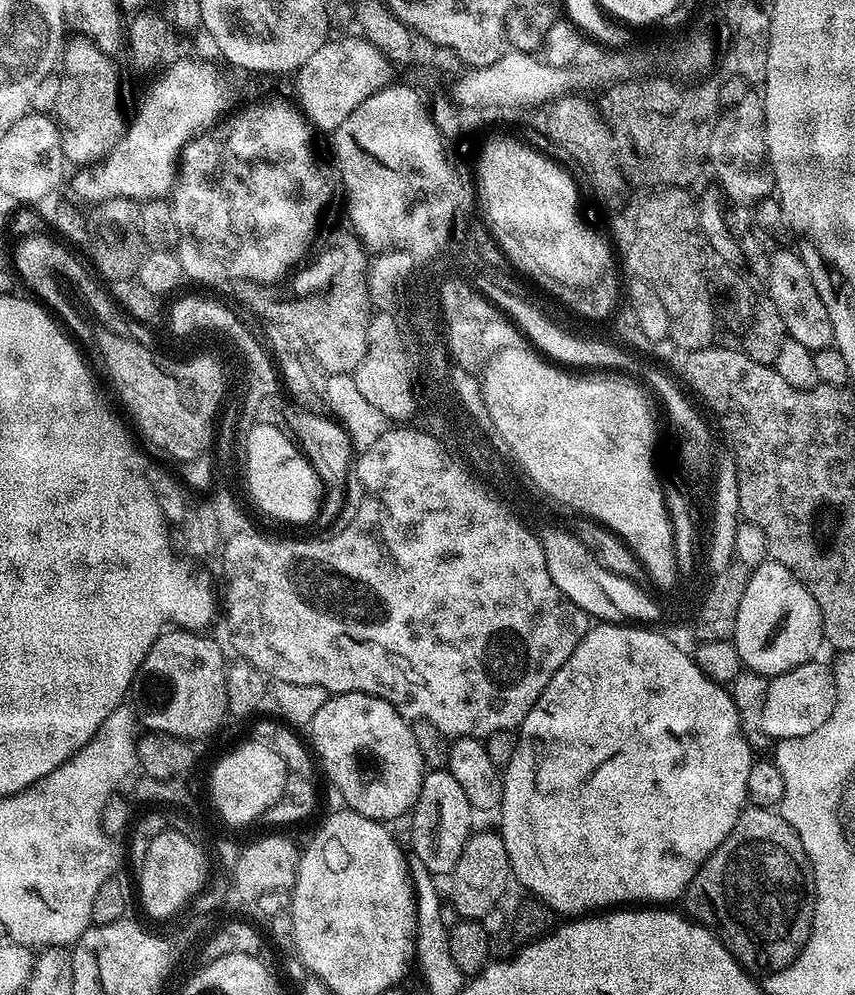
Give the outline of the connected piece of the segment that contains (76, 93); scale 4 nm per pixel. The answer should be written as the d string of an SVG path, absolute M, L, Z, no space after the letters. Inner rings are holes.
M80 36L77 40L69 39L64 45L62 57L62 72L67 83L72 83L63 93L58 105L58 124L62 129L60 137L64 147L64 158L69 165L75 166L95 166L105 157L111 155L117 144L123 139L126 131L126 120L124 122L124 112L120 109L120 72L116 69L116 64L109 53L103 52L96 45L95 39Z

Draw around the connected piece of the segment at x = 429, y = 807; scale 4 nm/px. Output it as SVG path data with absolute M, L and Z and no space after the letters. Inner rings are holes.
M447 770L425 771L418 802L410 813L411 851L418 858L422 858L422 866L426 866L426 870L430 870L433 877L447 877L454 870L468 837L474 831L472 816L474 817L474 810L470 806L470 798L466 798L462 786L458 786L457 780Z

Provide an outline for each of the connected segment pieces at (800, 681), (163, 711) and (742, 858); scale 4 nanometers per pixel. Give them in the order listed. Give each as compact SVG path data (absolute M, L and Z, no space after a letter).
M811 660L795 667L794 670L786 671L782 675L769 679L767 686L765 705L760 708L759 726L763 737L772 738L774 742L789 740L790 738L805 737L818 730L819 726L829 720L837 704L837 682L833 676L831 665L825 665L819 660Z
M165 630L163 634L158 637L154 642L154 646L150 646L150 650L146 654L146 658L142 662L142 666L136 671L136 679L132 681L131 695L136 696L134 699L134 707L136 709L136 715L138 717L139 723L146 726L145 729L149 733L160 733L162 735L176 736L180 740L185 740L187 742L197 742L203 736L208 736L220 723L223 722L224 716L229 715L228 710L228 699L226 698L226 674L228 673L226 667L226 657L224 656L222 650L218 648L215 644L213 637L211 635L201 634L200 632L189 632L187 630Z
M748 806L741 812L734 830L730 830L730 834L722 842L722 846L718 846L718 850L714 850L714 854L710 854L710 858L706 858L706 862L698 870L698 874L694 874L687 892L682 897L682 904L688 907L686 912L691 919L698 924L703 924L705 928L709 928L719 938L725 950L740 963L740 967L745 972L749 974L777 972L790 966L798 958L798 954L804 948L804 943L808 940L808 935L812 932L812 915L816 909L816 884L812 880L812 863L808 860L808 855L798 838L798 834L785 822L779 811Z

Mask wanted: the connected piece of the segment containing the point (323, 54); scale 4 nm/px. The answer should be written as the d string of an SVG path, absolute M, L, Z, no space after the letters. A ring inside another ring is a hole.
M344 36L341 40L329 38L322 50L318 50L318 54L304 64L299 77L300 92L304 95L304 114L317 129L322 128L328 134L335 133L336 128L342 126L342 122L346 122L346 118L362 106L362 102L366 102L366 98L393 83L393 61L369 40L356 36Z

